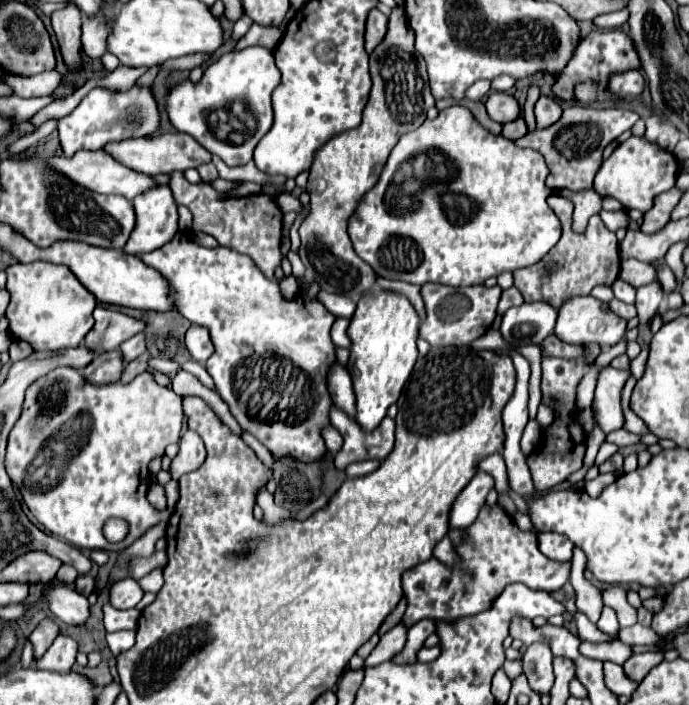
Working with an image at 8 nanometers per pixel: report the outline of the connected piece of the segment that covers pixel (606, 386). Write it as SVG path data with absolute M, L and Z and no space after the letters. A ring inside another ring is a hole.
M611 365L599 373L593 403L599 413L599 425L605 433L611 433L625 425L623 407L621 407L621 391L627 379L629 379L629 371L613 369Z

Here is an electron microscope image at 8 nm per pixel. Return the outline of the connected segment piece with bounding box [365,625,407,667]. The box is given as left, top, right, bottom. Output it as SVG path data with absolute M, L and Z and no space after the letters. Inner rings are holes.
M395 625L393 629L389 629L379 639L377 647L371 651L371 657L365 659L365 667L373 667L373 665L379 665L379 663L385 663L393 655L397 655L403 649L403 645L405 645L405 635L407 635L407 629L403 625Z

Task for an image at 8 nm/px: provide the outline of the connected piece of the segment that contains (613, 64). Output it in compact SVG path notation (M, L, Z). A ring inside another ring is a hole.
M591 31L581 37L581 43L577 43L567 67L555 75L555 83L551 87L553 97L559 101L577 101L575 99L575 85L577 83L593 83L599 89L609 85L611 75L625 73L629 69L641 69L641 61L637 55L637 49L633 47L633 39L629 39L629 33L625 31Z

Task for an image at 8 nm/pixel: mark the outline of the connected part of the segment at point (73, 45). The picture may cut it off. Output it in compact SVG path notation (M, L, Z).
M69 1L63 9L51 13L53 31L57 35L63 59L67 67L75 65L77 69L81 69L81 19L83 13L77 11L77 5L73 1Z

